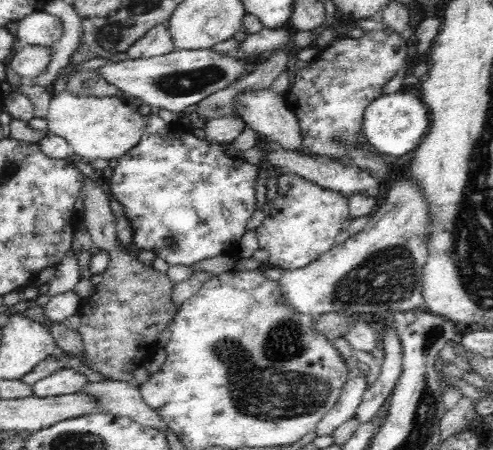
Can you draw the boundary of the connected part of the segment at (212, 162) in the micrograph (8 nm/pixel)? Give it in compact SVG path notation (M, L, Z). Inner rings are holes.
M149 113L143 117L143 137L128 153L124 153L116 159L109 160L109 166L112 167L112 177L110 177L110 193L112 193L112 199L116 199L122 204L124 208L125 218L131 224L133 229L133 242L136 244L136 249L140 251L154 251L155 257L164 259L169 266L184 265L192 266L195 263L202 261L203 259L210 259L210 257L216 257L216 255L233 253L240 242L240 238L246 233L246 223L252 213L256 211L256 179L257 175L262 169L262 163L250 164L244 159L237 159L226 153L222 146L218 142L212 142L210 140L200 140L196 138L191 131L184 130L174 131L168 125L166 121L163 121L158 114Z

